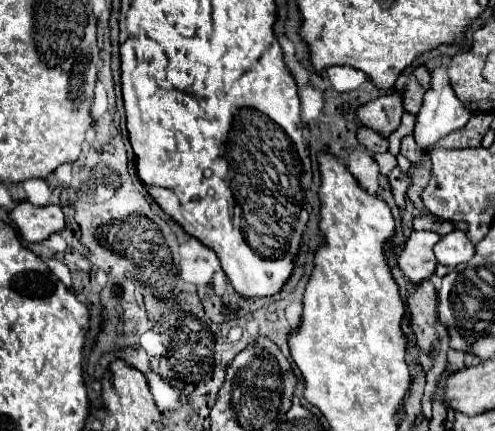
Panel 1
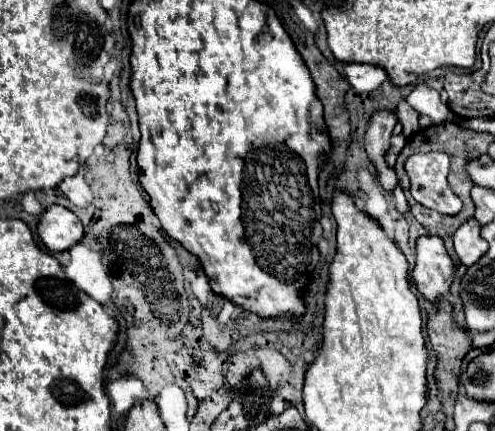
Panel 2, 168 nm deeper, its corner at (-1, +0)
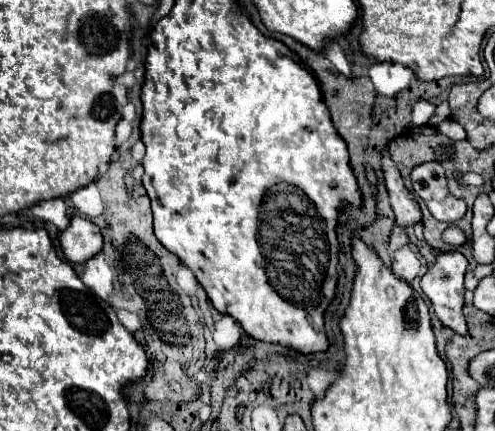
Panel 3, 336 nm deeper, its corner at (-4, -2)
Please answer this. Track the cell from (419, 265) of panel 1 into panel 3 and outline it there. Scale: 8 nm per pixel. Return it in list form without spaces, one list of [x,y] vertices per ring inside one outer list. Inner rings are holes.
[[[460,251],[438,253],[434,265],[422,277],[422,291],[432,301],[436,317],[456,333],[466,333],[462,315],[466,265],[468,261]]]

